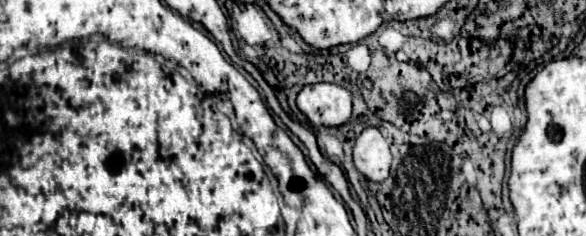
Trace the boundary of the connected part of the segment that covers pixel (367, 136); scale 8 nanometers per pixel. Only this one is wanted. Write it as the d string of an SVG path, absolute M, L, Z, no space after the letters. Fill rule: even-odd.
M368 127L360 133L354 145L354 165L370 181L382 183L390 171L390 147L376 127Z

